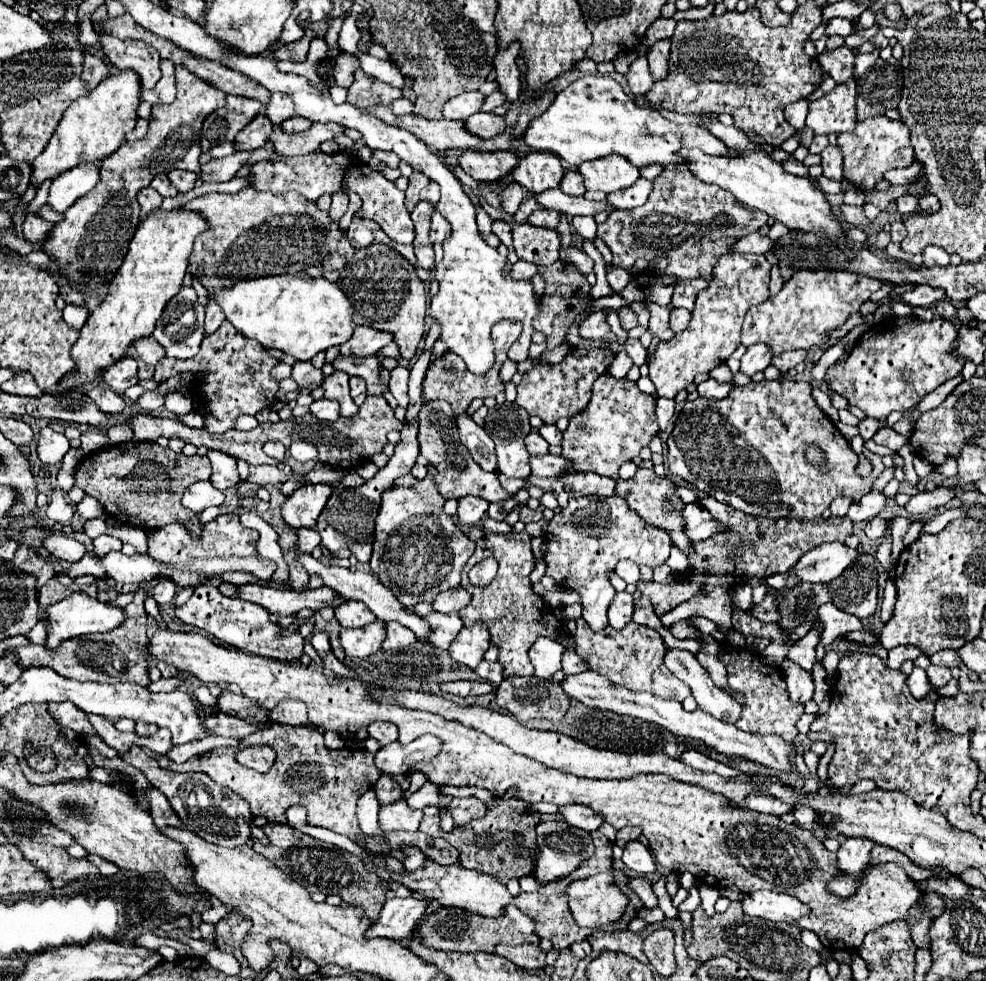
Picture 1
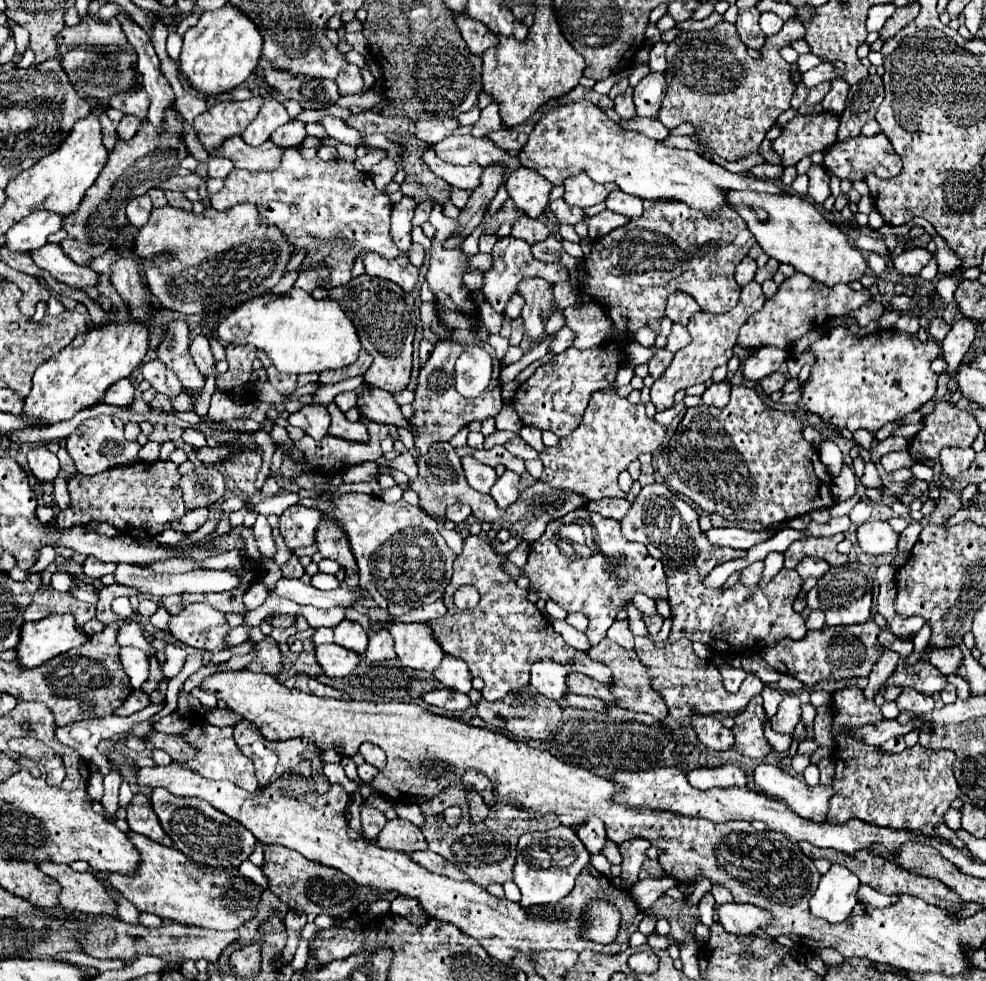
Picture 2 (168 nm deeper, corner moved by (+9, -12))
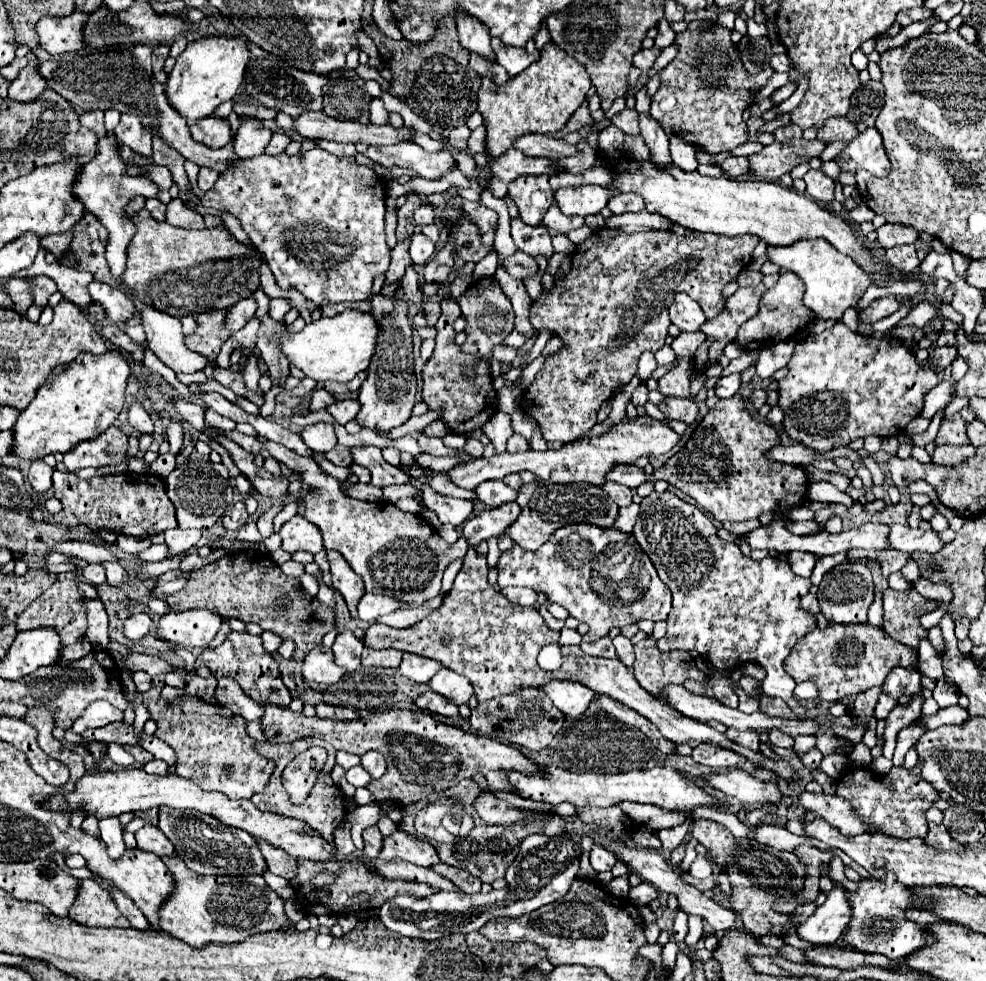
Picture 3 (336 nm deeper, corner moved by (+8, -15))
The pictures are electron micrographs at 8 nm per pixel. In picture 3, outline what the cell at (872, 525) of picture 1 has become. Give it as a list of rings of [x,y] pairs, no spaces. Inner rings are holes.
[[[891,524],[891,548],[901,550],[901,552],[927,552],[927,554],[937,554],[943,548],[943,540],[939,538],[937,532],[929,530],[913,530],[909,526],[901,524]]]

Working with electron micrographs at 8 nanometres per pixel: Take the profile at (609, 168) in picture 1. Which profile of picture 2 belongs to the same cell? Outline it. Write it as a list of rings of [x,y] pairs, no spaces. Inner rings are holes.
[[[578,173],[578,175],[570,175],[564,181],[566,193],[564,193],[564,201],[568,205],[576,205],[576,207],[590,207],[590,205],[598,205],[602,203],[610,191],[618,189],[618,185],[614,183],[594,183],[588,173]]]

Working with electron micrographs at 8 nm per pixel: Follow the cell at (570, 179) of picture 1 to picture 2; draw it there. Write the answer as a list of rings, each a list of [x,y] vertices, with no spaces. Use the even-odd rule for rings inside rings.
[[[556,199],[550,207],[552,207],[552,213],[558,217],[560,223],[576,225],[576,223],[582,221],[582,217],[584,217],[584,211],[580,211],[580,209],[570,209],[564,199]]]

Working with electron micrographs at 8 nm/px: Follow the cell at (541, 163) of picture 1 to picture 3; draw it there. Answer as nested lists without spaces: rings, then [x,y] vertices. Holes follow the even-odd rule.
[[[519,176],[515,184],[509,184],[509,198],[517,204],[521,220],[529,226],[539,226],[555,202],[549,176]]]

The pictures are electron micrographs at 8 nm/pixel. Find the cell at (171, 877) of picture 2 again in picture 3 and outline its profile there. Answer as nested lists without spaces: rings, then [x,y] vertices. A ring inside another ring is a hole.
[[[165,856],[163,862],[175,876],[175,896],[159,912],[159,924],[171,936],[203,948],[207,944],[235,944],[251,934],[291,928],[285,914],[285,902],[265,884],[263,876],[199,876],[177,856]]]

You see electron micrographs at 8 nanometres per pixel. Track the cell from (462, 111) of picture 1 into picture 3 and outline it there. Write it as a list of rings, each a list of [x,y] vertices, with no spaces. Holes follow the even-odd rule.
[[[303,112],[295,118],[293,130],[309,140],[333,140],[333,142],[363,142],[363,144],[395,144],[399,140],[407,140],[411,128],[395,130],[391,124],[375,126],[375,124],[355,124],[349,120],[335,120],[325,116],[323,112]]]

